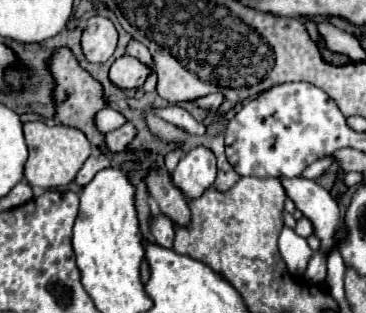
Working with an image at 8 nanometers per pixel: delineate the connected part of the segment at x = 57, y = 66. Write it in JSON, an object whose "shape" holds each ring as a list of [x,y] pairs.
{"shape":[[[63,46],[63,48],[57,48],[53,50],[53,54],[49,56],[47,60],[47,66],[49,66],[49,72],[55,80],[55,88],[53,88],[53,100],[55,100],[55,120],[65,124],[65,126],[73,126],[73,128],[79,128],[81,132],[85,132],[85,136],[89,138],[89,142],[95,146],[95,148],[101,148],[103,152],[107,152],[107,146],[105,146],[105,134],[101,134],[95,126],[95,114],[107,106],[107,102],[103,100],[103,86],[87,72],[79,66],[77,58],[73,56],[73,52]]]}

